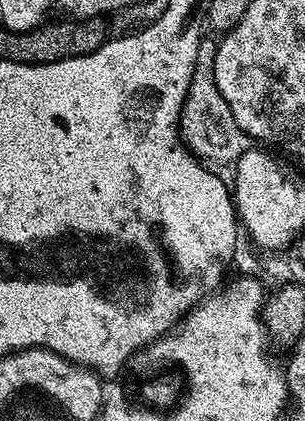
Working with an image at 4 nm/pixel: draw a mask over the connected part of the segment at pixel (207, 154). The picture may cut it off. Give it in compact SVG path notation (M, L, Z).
M211 45L200 47L189 93L183 102L183 111L179 115L179 132L187 150L196 159L211 165L216 165L215 163L233 165L246 151L252 150L253 140L243 132L241 125L237 125L233 109L229 109L229 101L221 97L221 89L217 89L215 80L214 65L215 47Z

